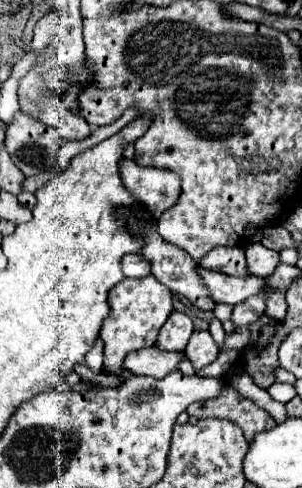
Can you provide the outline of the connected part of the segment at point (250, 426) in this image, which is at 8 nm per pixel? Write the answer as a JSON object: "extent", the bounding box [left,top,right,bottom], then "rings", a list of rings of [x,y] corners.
{"extent":[187,384,275,440],"rings":[[[225,384],[223,392],[217,398],[191,404],[187,408],[187,414],[197,416],[197,418],[231,420],[243,428],[249,440],[251,440],[251,434],[257,434],[259,430],[271,430],[271,426],[275,426],[275,420],[263,408],[259,408],[253,400],[241,396],[229,384]]]}

